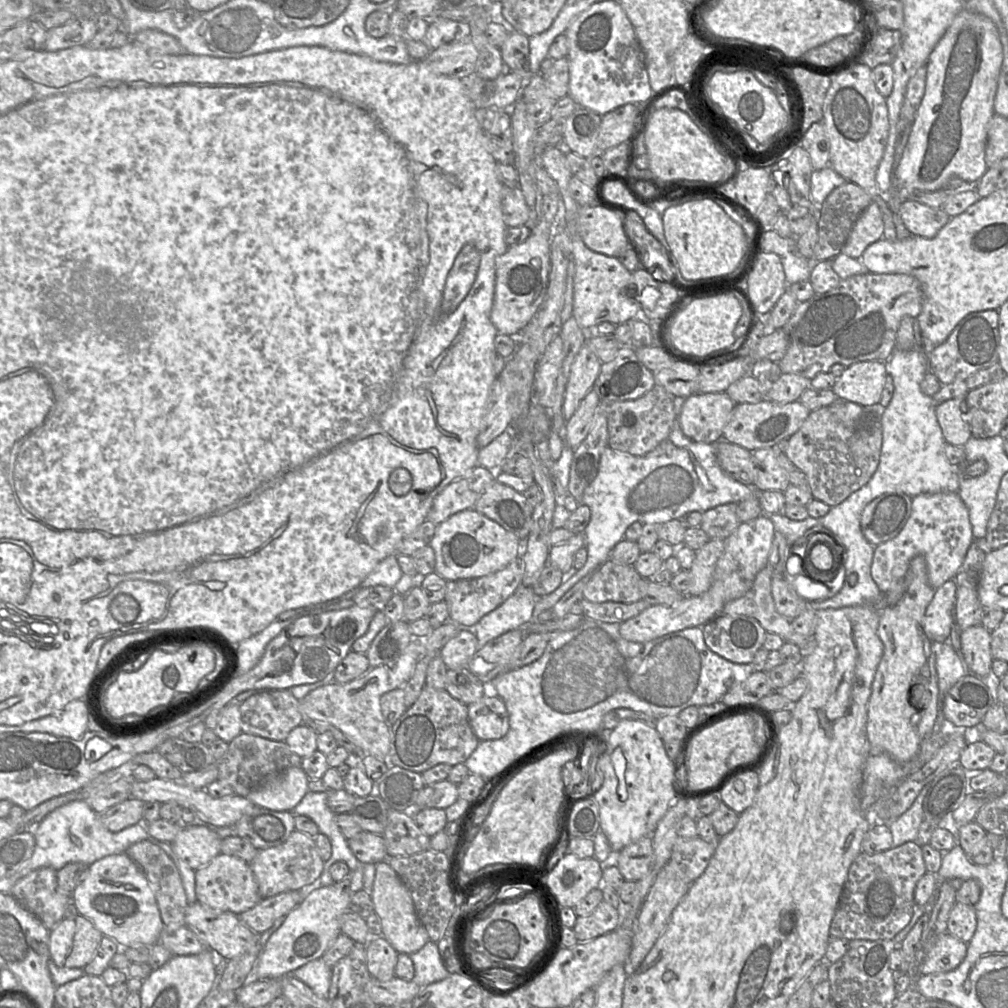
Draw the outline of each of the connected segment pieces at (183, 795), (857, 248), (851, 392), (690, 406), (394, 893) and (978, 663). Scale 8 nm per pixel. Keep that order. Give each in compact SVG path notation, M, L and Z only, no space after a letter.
M158 777L149 781L132 780L131 797L142 800L143 802L165 803L174 801L182 808L192 810L197 820L205 822L212 828L234 826L245 813L250 813L255 806L245 796L233 794L231 796L214 798L205 789L190 787L182 783L182 781L161 779Z
M872 202L855 222L841 253L858 259L866 248L883 238L884 223L879 206Z
M864 361L853 364L836 378L832 391L840 400L850 401L865 409L879 409L887 377L886 363Z
M726 392L695 393L683 400L677 422L682 432L693 441L716 443L723 438L723 429L736 403Z
M387 861L376 863L375 878L370 895L374 913L381 920L382 936L398 953L412 954L430 941L427 930L416 914L409 889Z
M981 624L971 626L961 631L960 642L968 672L978 677L987 676L993 663L991 632Z

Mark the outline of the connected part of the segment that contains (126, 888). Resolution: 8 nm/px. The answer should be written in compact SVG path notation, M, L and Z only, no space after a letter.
M125 852L105 856L89 865L71 898L78 913L90 919L104 936L112 938L121 948L152 946L158 943L160 933L165 927L150 883L139 866Z

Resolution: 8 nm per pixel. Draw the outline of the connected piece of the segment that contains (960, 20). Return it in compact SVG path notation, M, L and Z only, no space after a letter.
M963 9L953 19L951 25L948 27L942 38L936 44L932 50L928 61L927 61L927 74L926 74L926 86L925 93L917 111L916 118L908 139L908 143L904 150L902 159L895 171L892 168L892 183L889 188L888 194L894 198L897 203L903 203L907 201L908 195L914 190L925 190L925 191L938 191L945 187L946 183L953 177L960 178L965 182L978 182L988 167L985 162L985 150L987 145L987 132L988 124L992 117L995 115L994 112L994 99L997 91L998 77L1000 74L1000 68L1003 61L1002 45L999 39L999 34L996 25L984 15L979 13L970 12Z

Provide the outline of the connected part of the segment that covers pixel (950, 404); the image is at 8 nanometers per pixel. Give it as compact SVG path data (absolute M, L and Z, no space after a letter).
M966 396L950 399L936 406L936 416L947 443L964 446L972 437Z

